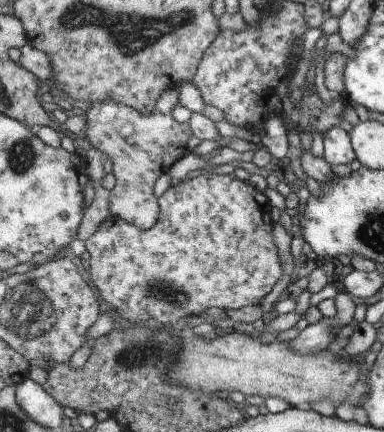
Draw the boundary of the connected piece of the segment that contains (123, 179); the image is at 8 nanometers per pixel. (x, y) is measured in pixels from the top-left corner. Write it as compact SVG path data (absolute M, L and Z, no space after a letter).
M171 88L150 116L132 106L108 100L90 105L85 113L87 129L82 136L86 136L93 147L104 152L114 165L112 173L116 178L108 197L110 215L117 215L122 221L145 230L152 229L160 215L159 197L154 195L156 181L176 161L190 153L188 141L193 134L191 125L188 121L178 123L172 115L174 107L180 105L179 97L179 90Z

